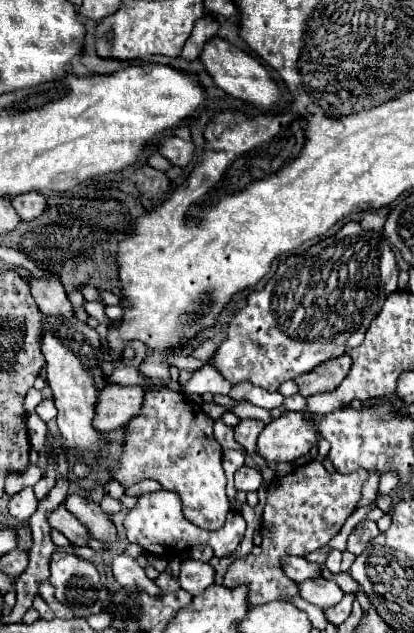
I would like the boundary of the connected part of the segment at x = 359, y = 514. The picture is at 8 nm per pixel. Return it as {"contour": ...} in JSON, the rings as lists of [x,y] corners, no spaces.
{"contour":[[[373,500],[373,502],[369,502],[367,506],[361,506],[361,508],[357,508],[351,516],[349,516],[349,520],[343,524],[343,552],[345,552],[345,548],[347,548],[347,538],[349,538],[349,534],[351,534],[351,530],[359,524],[359,522],[363,522],[363,520],[367,520],[367,514],[373,510],[377,506],[377,500]]]}

